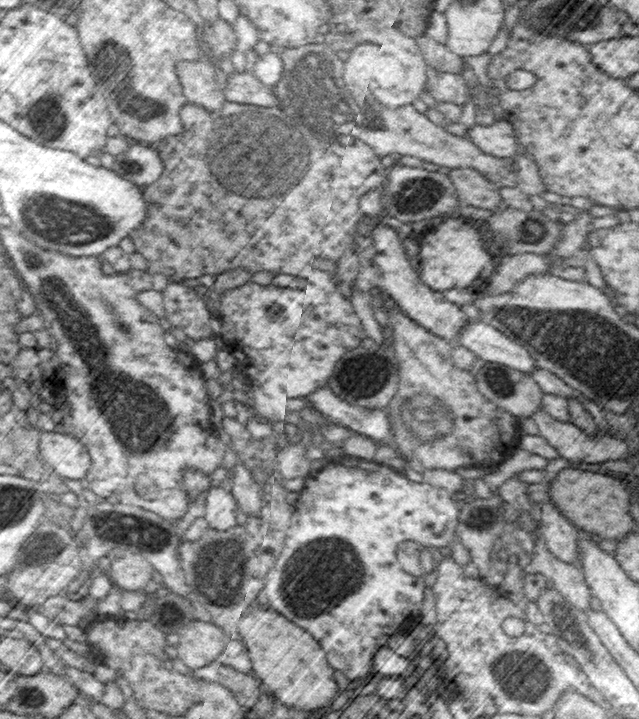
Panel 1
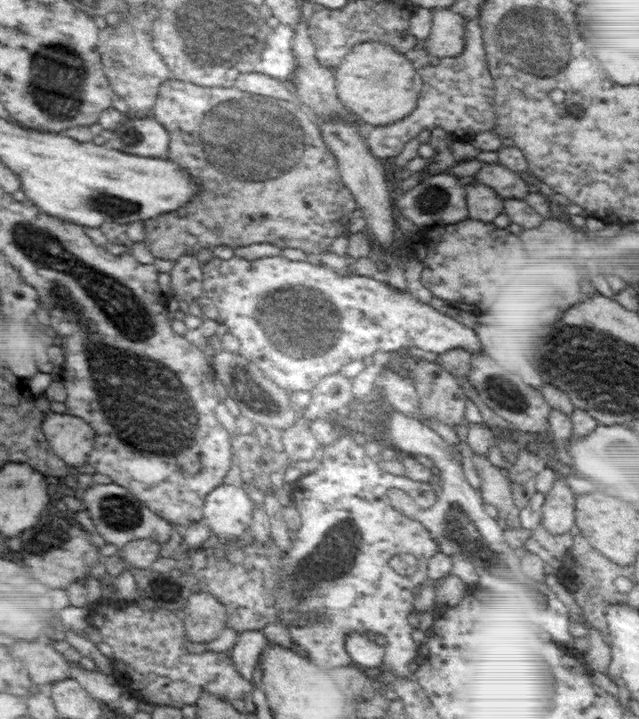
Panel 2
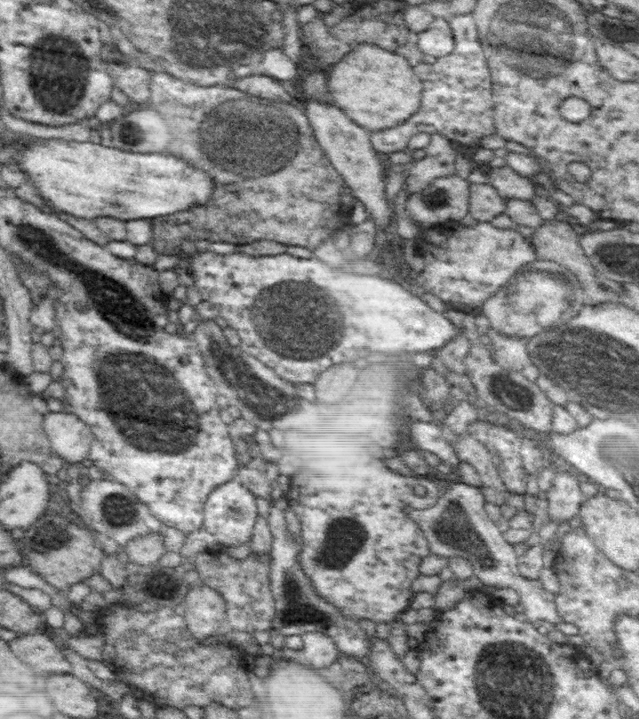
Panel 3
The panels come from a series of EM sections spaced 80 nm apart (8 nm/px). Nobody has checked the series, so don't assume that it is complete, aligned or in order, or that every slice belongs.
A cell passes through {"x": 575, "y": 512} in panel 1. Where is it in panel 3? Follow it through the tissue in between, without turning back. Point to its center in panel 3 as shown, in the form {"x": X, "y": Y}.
{"x": 618, "y": 529}

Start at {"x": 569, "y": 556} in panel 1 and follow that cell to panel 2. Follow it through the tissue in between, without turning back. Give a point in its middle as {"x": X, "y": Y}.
{"x": 558, "y": 514}

